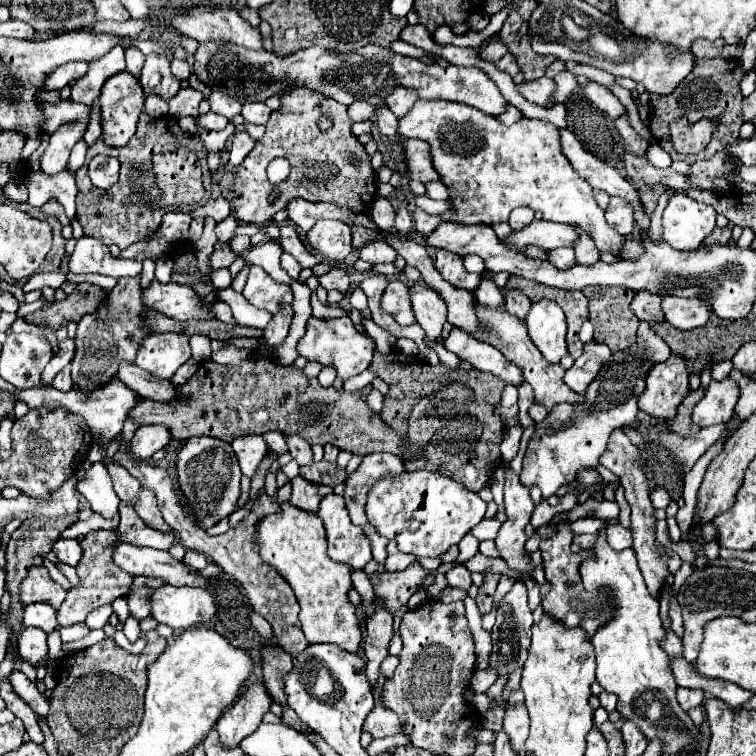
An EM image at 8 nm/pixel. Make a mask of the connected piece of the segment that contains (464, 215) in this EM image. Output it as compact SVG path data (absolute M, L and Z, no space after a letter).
M417 99L413 109L399 119L399 133L403 137L423 139L431 145L435 169L441 181L451 189L451 213L433 217L415 209L415 229L419 233L431 233L441 221L495 225L507 221L515 207L525 205L541 211L545 221L581 227L591 235L599 251L617 253L623 245L625 237L607 225L603 209L599 209L593 197L593 187L571 169L569 159L563 155L555 125L525 117L513 125L503 125L493 115L469 105Z

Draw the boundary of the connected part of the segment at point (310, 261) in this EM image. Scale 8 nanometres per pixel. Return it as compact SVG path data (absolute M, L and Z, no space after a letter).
M281 225L279 229L281 229L279 243L281 243L283 251L291 253L291 255L299 261L299 265L301 265L301 267L313 267L313 265L317 265L317 263L319 263L319 261L317 261L317 257L315 257L315 255L311 255L311 253L305 249L305 245L301 243L301 239L299 239L299 235L297 235L295 227L291 227L291 225Z

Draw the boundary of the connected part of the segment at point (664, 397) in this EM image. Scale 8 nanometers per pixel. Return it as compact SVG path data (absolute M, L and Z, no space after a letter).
M671 353L663 363L651 367L645 377L645 391L639 395L639 409L659 417L673 419L679 403L689 395L687 361Z

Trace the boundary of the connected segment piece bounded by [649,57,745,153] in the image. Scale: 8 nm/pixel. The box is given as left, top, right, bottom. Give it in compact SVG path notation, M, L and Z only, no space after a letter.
M715 57L715 59L695 59L695 67L693 71L687 75L687 79L683 79L683 83L679 83L679 87L671 93L671 95L649 95L649 105L653 107L653 119L651 119L651 135L659 141L659 145L667 151L671 151L671 137L669 137L669 123L685 117L689 111L701 111L701 119L707 117L711 121L717 123L711 141L713 141L713 153L717 153L719 149L727 147L729 143L733 143L737 139L739 127L743 125L741 119L741 89L739 89L739 81L743 79L745 71L739 63L739 59L723 59L723 57Z

